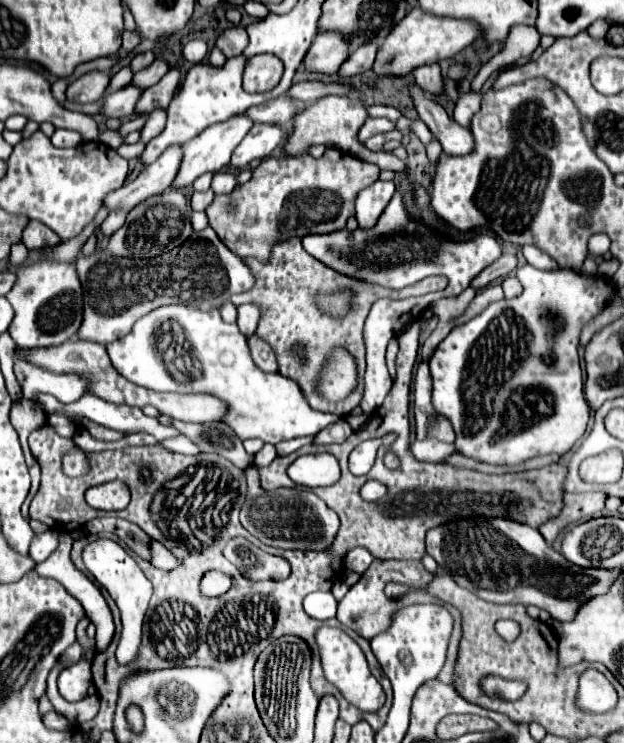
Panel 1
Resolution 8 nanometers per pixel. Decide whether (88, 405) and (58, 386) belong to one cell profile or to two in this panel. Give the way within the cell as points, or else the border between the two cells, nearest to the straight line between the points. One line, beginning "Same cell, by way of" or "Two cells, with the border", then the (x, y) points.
Two cells, with the border (34, 400), (36, 395), (47, 393), (48, 395), (55, 396), (57, 400), (65, 404), (70, 404), (75, 403), (75, 400), (82, 398), (84, 395)

